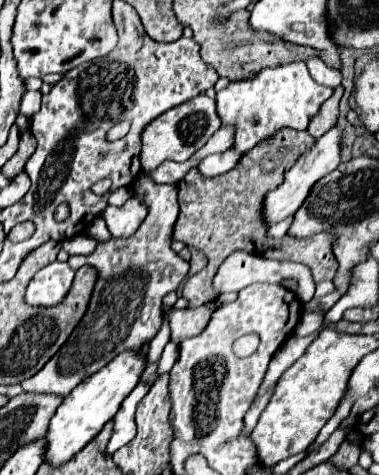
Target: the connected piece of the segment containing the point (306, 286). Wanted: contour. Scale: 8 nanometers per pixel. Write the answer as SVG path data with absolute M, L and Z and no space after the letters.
M234 252L226 258L226 262L218 268L216 276L213 278L213 286L216 286L218 296L226 292L239 292L246 286L254 283L280 283L283 279L294 278L298 282L296 296L302 303L309 302L315 293L315 283L312 280L310 269L301 264L291 261L277 261L274 259L260 258L246 252Z

